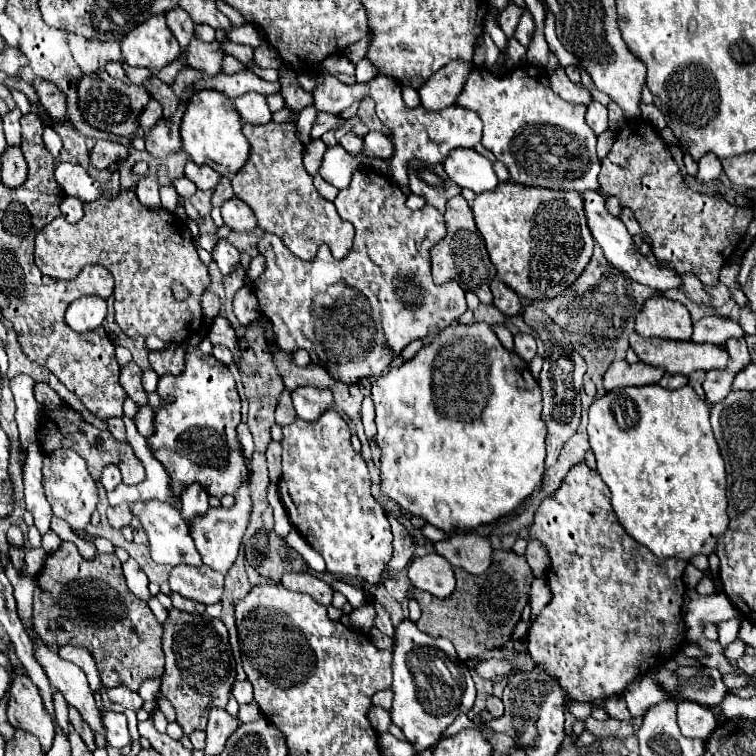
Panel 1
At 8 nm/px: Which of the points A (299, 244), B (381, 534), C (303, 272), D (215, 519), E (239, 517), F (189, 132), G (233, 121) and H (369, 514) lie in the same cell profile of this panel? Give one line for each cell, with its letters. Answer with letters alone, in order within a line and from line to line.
A
B H
C
D E
F G

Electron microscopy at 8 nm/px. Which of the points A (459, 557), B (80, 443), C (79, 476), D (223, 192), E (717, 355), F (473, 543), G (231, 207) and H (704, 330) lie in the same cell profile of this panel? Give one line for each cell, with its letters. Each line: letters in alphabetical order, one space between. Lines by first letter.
A F
B
C
D
E
G
H

